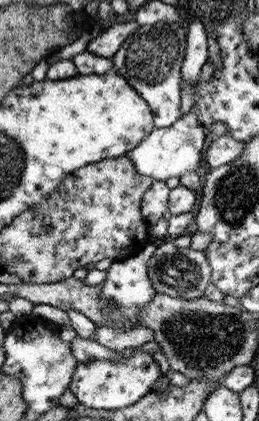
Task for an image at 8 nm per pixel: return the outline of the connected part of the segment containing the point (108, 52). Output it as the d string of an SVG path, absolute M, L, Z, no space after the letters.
M130 17L123 24L115 23L113 26L103 29L101 33L87 45L84 51L94 53L104 58L113 58L119 47L140 26L139 22Z

